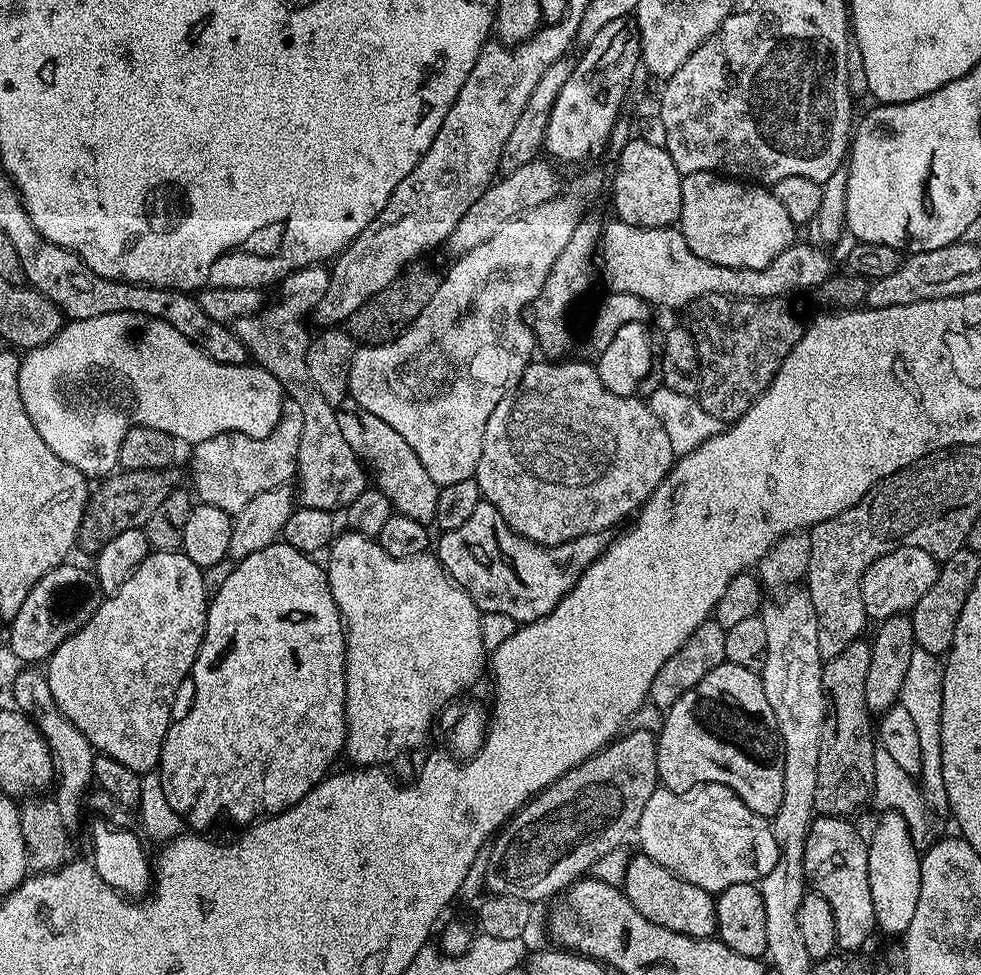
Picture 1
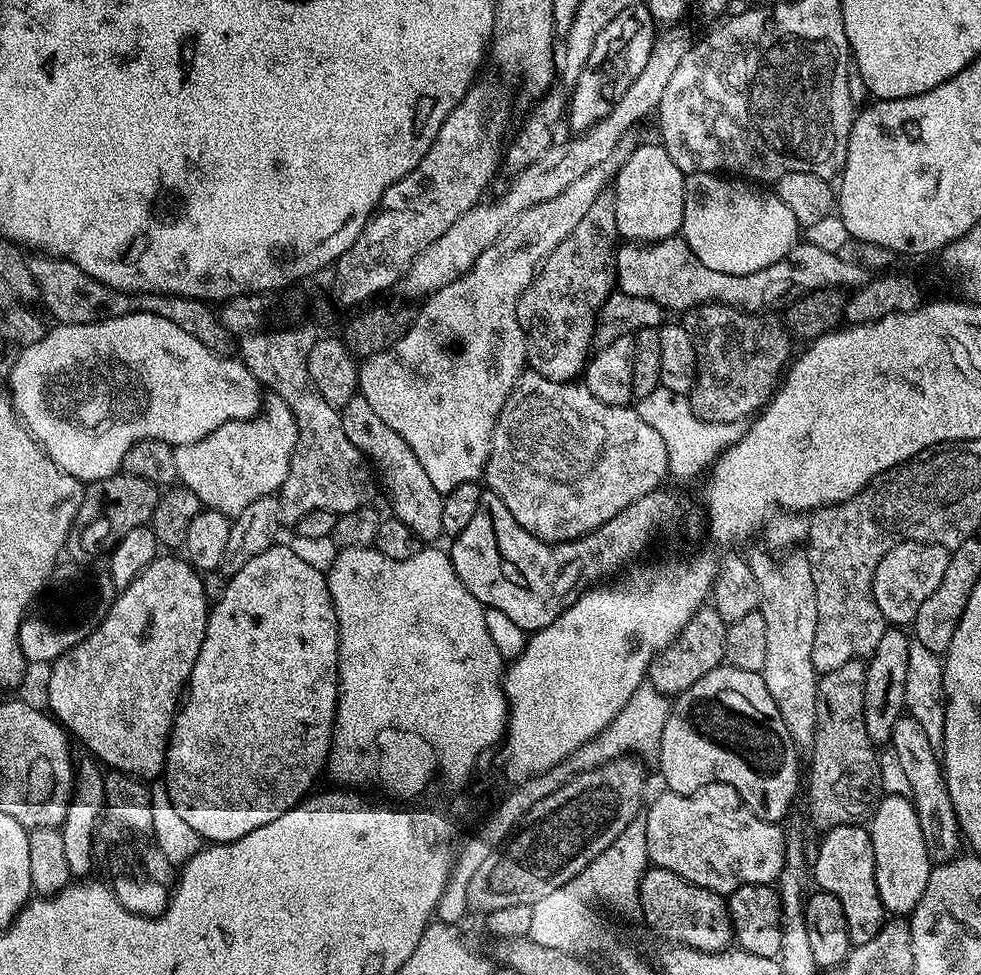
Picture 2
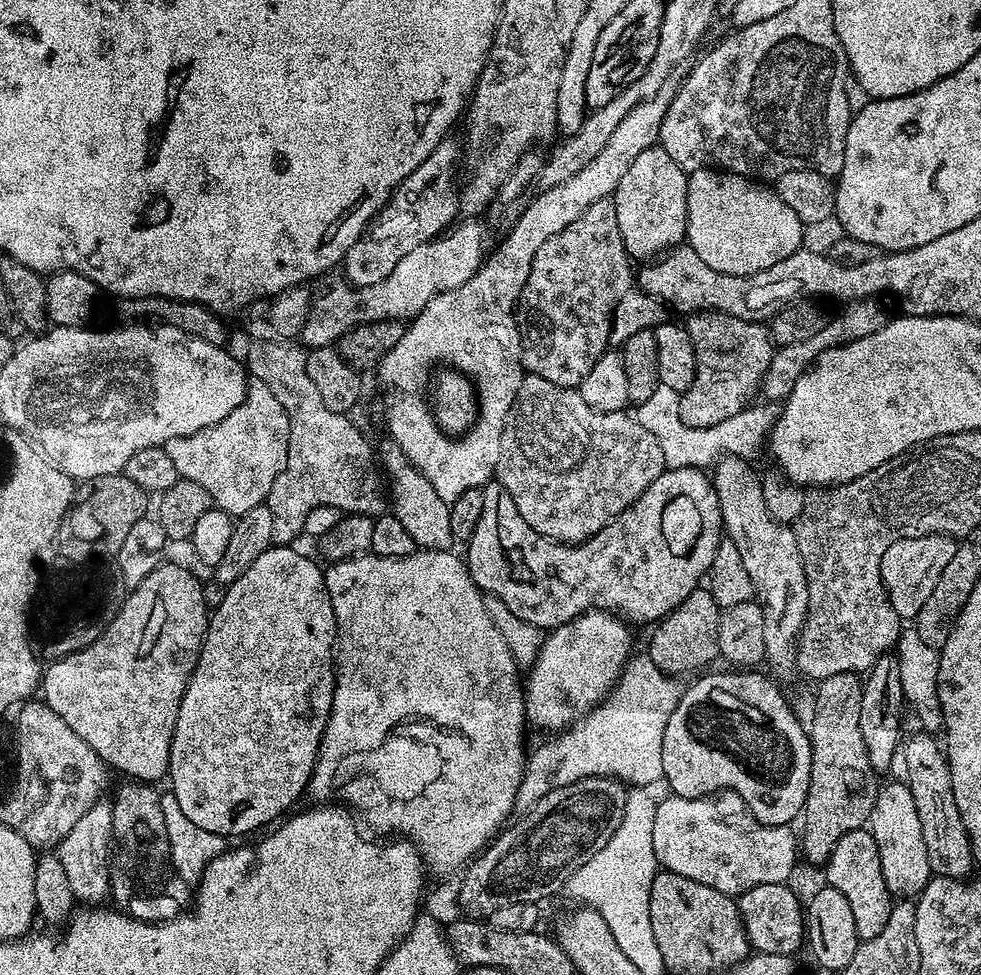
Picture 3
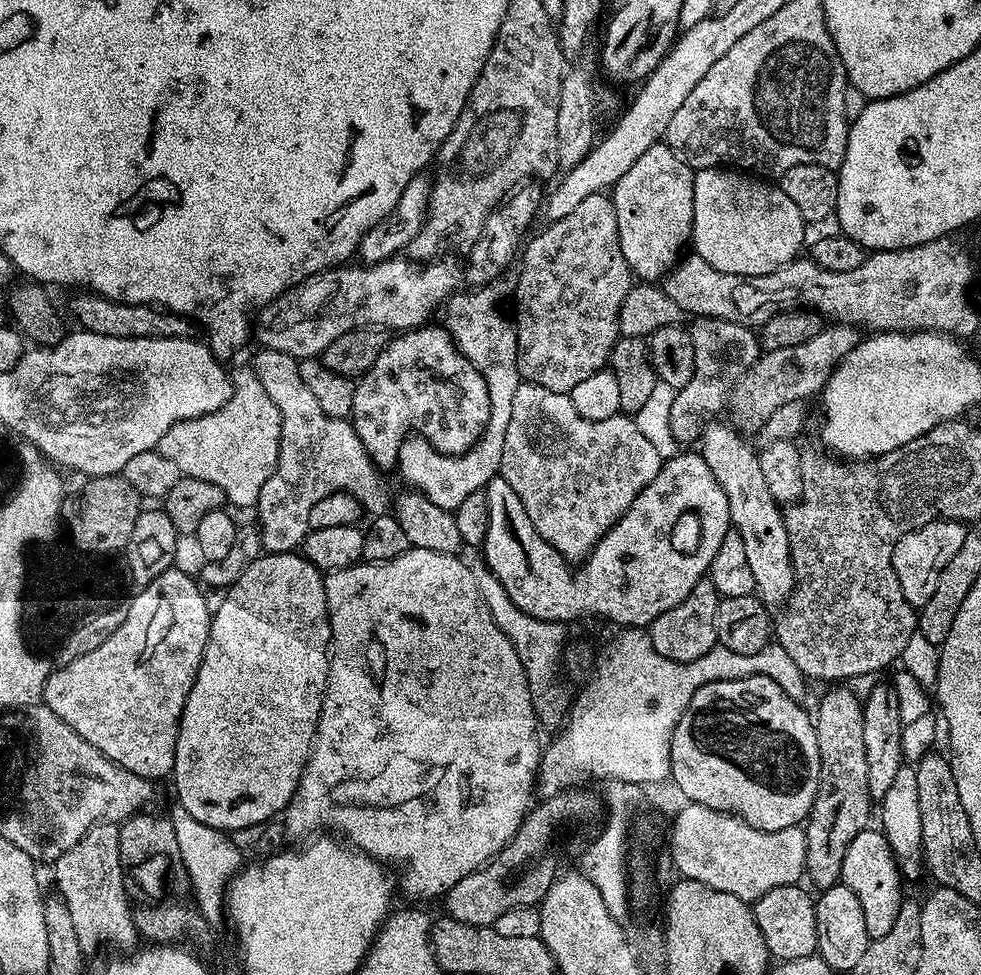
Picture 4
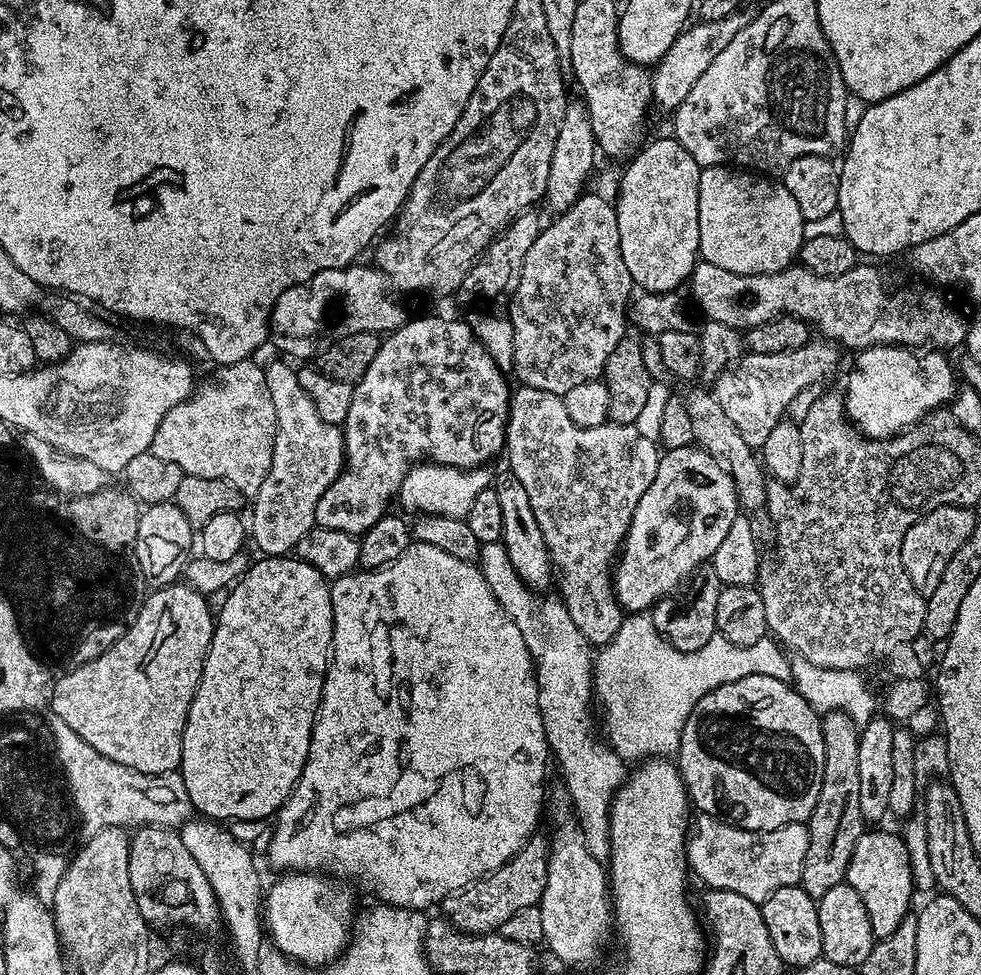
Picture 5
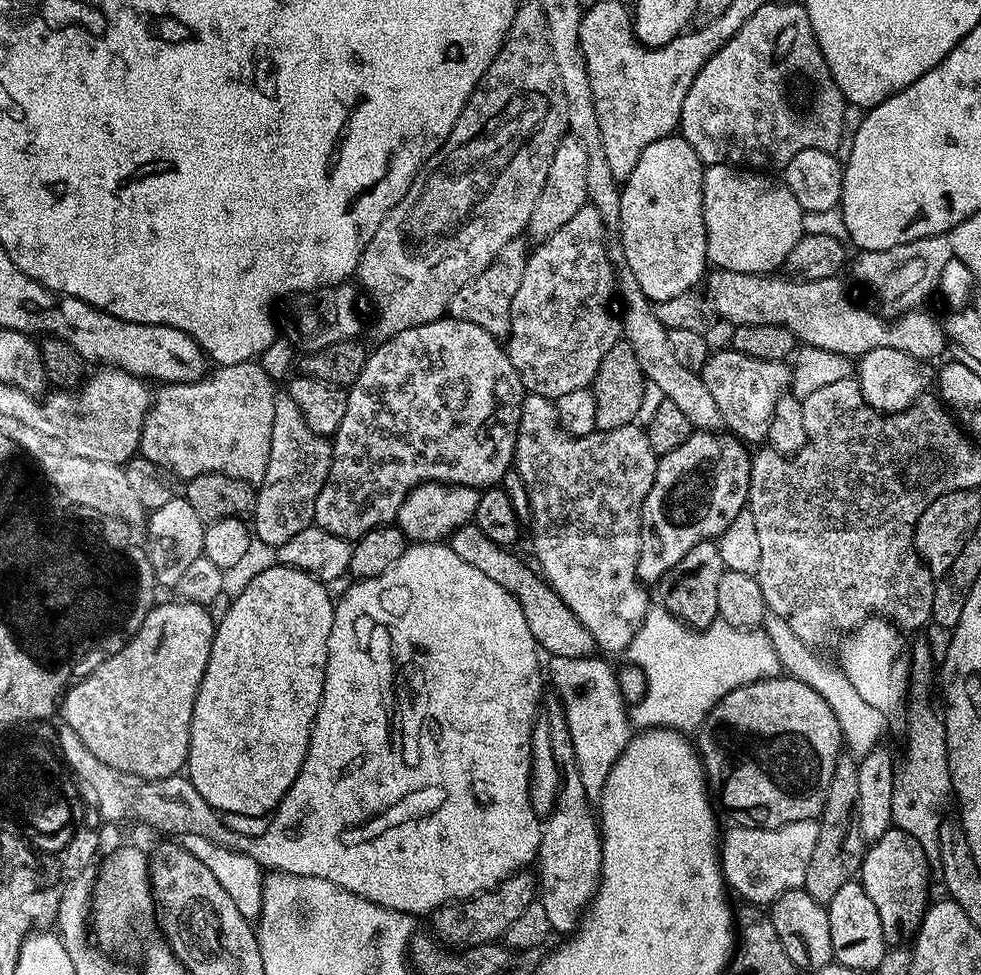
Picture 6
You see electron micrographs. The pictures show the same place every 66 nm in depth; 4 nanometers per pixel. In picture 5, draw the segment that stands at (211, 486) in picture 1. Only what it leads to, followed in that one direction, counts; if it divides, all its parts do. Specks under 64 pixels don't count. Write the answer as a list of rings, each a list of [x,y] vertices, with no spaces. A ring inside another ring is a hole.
[[[255,359],[225,364],[217,367],[216,380],[212,380],[204,389],[193,391],[187,400],[174,406],[162,418],[158,432],[150,451],[158,454],[165,462],[174,462],[185,476],[198,478],[218,478],[230,482],[239,490],[241,497],[255,498],[266,474],[270,470],[270,458],[274,458],[274,402],[270,399],[270,390],[266,390],[266,378],[263,367]]]

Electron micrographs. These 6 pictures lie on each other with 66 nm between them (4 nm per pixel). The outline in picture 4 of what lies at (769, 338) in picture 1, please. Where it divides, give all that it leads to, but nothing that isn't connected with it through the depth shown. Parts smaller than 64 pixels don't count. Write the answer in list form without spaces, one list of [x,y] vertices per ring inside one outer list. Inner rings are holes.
[[[698,316],[688,328],[696,351],[694,378],[686,382],[684,388],[675,389],[670,404],[669,428],[680,446],[692,446],[699,441],[705,424],[709,423],[720,411],[725,411],[732,395],[733,377],[728,377],[728,360],[724,356],[744,356],[745,365],[753,364],[762,354],[759,335],[749,325],[726,322],[722,318]]]

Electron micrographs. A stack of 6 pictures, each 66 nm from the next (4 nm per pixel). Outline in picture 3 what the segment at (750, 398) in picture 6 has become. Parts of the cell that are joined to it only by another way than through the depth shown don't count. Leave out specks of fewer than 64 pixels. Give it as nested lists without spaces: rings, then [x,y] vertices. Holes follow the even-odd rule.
[[[876,298],[866,300],[854,300],[843,305],[844,308],[837,316],[833,315],[829,319],[826,326],[822,326],[822,330],[818,330],[818,334],[814,334],[814,338],[806,338],[806,342],[794,342],[794,346],[786,346],[785,348],[777,347],[772,357],[772,365],[768,367],[762,381],[762,392],[765,392],[769,401],[783,402],[787,400],[789,394],[794,390],[794,384],[798,382],[798,378],[802,378],[802,374],[807,368],[812,367],[812,363],[818,357],[838,346],[846,346],[850,342],[858,342],[858,338],[866,338],[866,334],[874,334],[878,330],[882,330],[882,326],[888,323],[889,313],[884,313],[884,308],[880,305],[881,301]]]

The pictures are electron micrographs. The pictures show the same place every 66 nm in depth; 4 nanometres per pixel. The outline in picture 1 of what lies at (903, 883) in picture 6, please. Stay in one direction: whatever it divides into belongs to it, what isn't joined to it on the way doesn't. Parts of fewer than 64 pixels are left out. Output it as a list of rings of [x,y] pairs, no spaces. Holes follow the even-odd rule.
[[[817,815],[808,827],[804,847],[804,878],[819,896],[826,898],[834,910],[836,947],[841,953],[859,953],[864,943],[877,931],[873,899],[870,898],[867,874],[869,845],[860,837],[851,819],[842,816]]]

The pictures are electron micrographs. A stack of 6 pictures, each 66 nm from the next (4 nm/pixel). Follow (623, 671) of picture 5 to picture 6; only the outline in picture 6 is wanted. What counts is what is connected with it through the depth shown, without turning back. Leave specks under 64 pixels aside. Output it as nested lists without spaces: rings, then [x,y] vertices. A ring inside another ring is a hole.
[[[663,606],[649,607],[646,618],[626,649],[626,656],[645,675],[644,700],[631,705],[630,720],[637,729],[695,729],[709,710],[730,690],[781,675],[774,642],[759,628],[735,628],[717,619],[705,628],[694,629],[670,614]]]

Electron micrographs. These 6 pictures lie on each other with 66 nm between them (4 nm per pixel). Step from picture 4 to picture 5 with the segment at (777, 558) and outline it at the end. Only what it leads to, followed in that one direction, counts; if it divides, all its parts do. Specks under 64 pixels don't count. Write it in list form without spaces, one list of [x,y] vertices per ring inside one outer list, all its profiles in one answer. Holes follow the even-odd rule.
[[[696,388],[689,396],[685,395],[683,401],[686,412],[690,414],[690,426],[694,426],[695,443],[721,461],[732,475],[732,481],[736,483],[736,498],[739,507],[748,514],[753,514],[752,512],[758,511],[759,508],[761,511],[768,499],[765,469],[757,453],[742,438],[738,426],[734,426],[726,410],[722,410],[722,402],[718,402],[715,391],[708,389],[707,392],[704,388]]]

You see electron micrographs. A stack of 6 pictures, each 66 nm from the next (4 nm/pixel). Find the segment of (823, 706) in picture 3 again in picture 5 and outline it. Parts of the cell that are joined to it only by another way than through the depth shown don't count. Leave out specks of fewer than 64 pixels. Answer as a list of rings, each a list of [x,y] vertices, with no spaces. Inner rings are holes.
[[[844,712],[823,713],[820,725],[824,730],[826,762],[822,772],[822,790],[818,802],[806,821],[808,845],[806,862],[802,866],[799,887],[814,898],[834,890],[834,886],[845,883],[858,838],[866,830],[862,805],[858,802],[858,742],[860,728]]]

